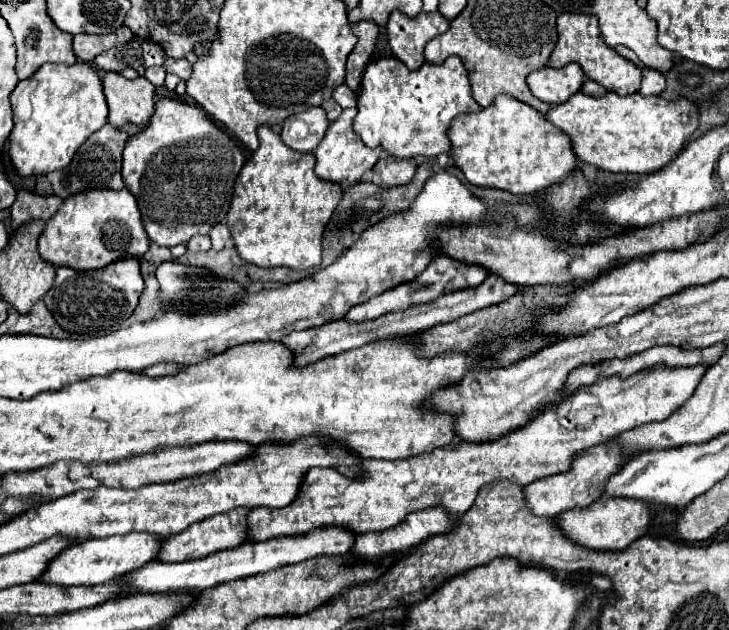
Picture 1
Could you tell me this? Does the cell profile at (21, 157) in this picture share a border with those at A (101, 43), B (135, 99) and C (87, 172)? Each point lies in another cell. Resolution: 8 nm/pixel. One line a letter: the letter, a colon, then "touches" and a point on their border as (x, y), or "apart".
A: touches (84, 62)
B: touches (105, 96)
C: touches (78, 148)

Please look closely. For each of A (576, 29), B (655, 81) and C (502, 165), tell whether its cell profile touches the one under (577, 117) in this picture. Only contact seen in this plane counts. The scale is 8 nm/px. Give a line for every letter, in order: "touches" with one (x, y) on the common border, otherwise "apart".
A: touches (620, 94)
B: touches (648, 96)
C: touches (566, 133)

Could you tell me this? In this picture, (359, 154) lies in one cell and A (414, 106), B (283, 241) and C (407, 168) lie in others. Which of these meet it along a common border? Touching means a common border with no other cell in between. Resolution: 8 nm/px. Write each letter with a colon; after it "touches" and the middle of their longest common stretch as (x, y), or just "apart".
A: touches (361, 138)
B: touches (318, 176)
C: touches (376, 162)

